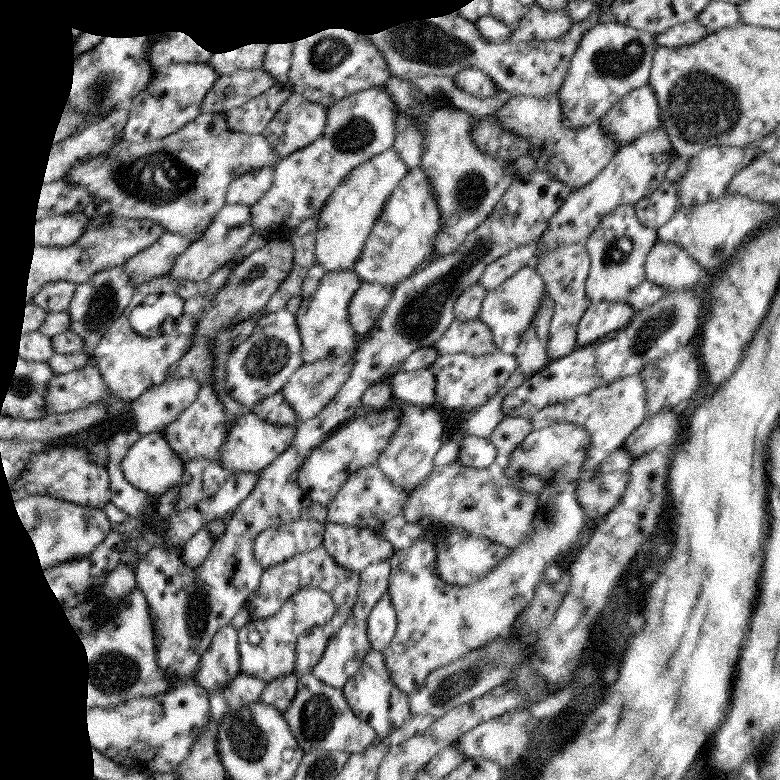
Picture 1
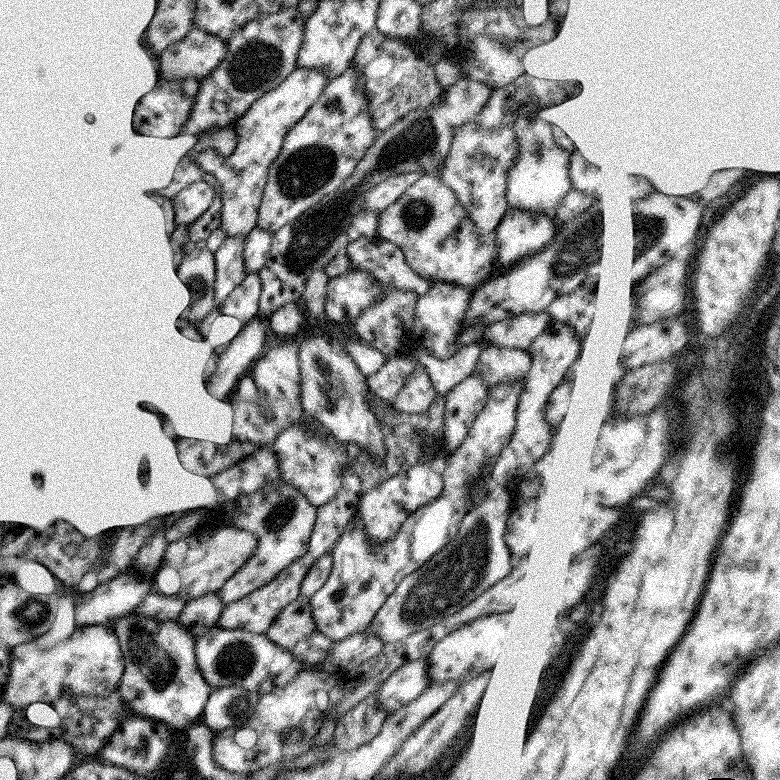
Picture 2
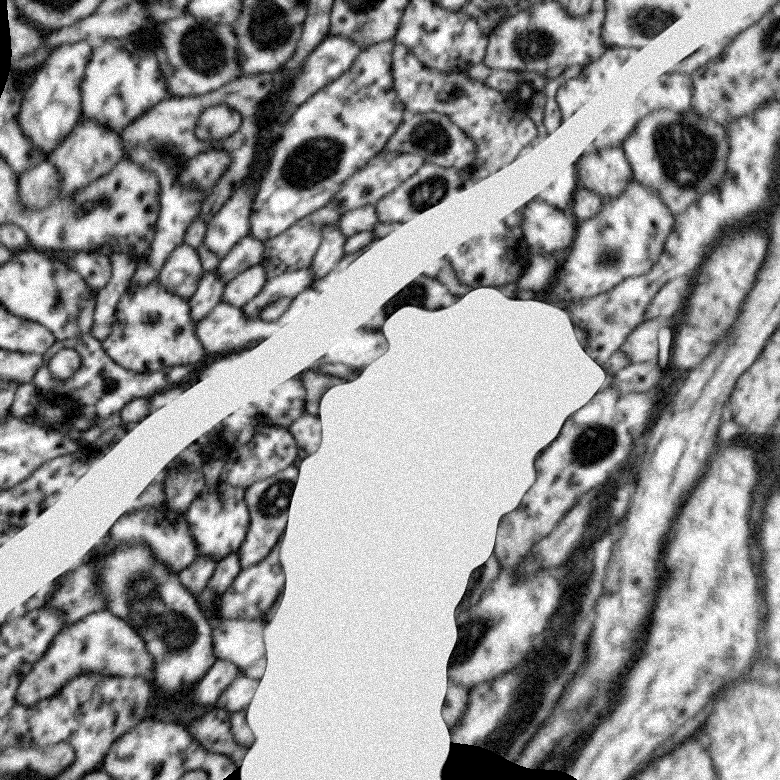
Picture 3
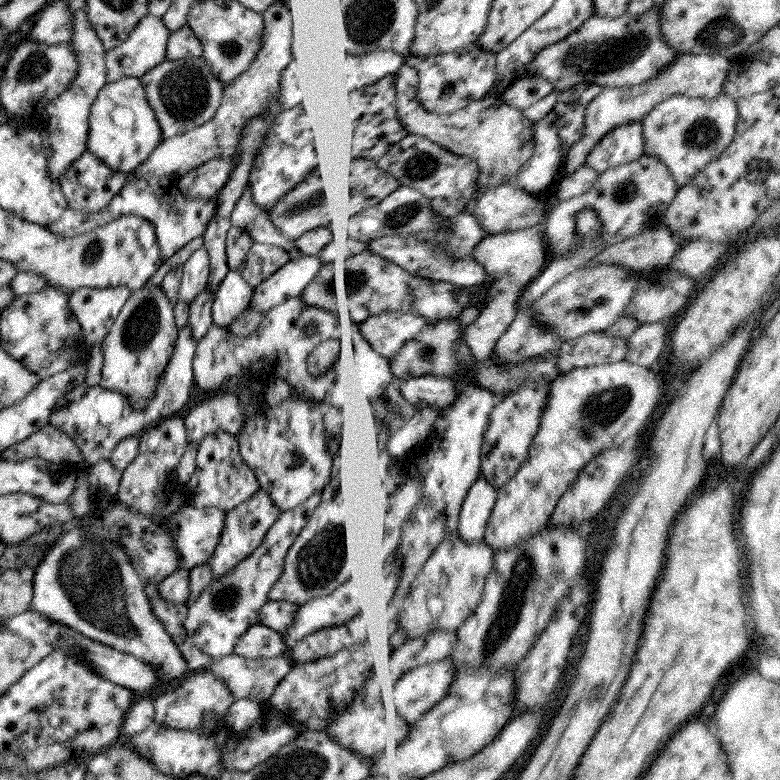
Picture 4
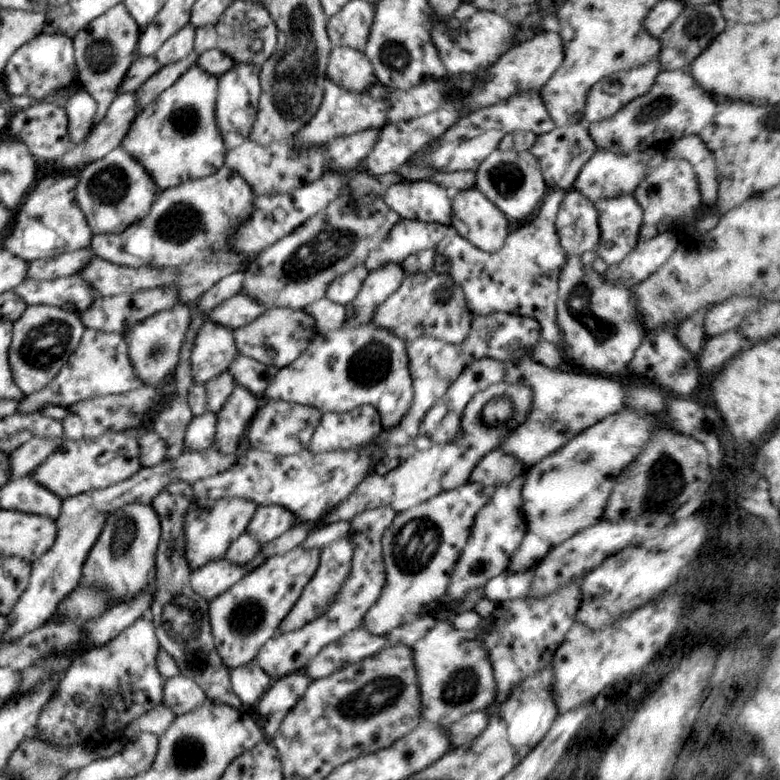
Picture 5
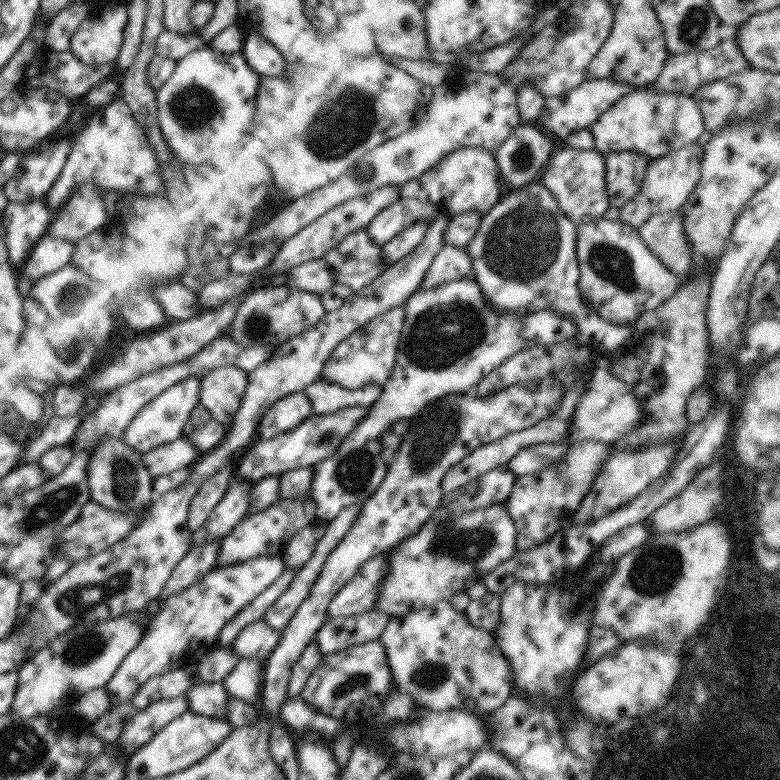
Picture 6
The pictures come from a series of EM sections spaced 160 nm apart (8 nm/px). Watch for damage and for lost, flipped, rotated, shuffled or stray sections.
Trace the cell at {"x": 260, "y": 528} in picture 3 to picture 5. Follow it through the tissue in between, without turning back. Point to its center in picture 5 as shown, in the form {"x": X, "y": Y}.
{"x": 440, "y": 469}

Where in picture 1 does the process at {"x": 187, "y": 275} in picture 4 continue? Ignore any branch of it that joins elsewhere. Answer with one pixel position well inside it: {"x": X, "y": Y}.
{"x": 348, "y": 218}

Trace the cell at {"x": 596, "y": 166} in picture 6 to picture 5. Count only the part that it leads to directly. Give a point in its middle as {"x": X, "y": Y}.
{"x": 578, "y": 224}

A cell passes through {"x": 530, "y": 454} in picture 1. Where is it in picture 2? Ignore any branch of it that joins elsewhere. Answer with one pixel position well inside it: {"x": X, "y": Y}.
{"x": 497, "y": 365}

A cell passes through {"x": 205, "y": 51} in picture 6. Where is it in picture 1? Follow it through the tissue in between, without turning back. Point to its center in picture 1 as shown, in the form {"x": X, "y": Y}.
{"x": 148, "y": 265}

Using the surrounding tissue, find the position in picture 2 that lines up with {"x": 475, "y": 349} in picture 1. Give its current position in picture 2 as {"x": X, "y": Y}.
{"x": 379, "y": 263}

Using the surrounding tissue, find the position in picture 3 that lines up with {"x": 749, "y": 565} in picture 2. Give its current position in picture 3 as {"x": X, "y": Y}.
{"x": 690, "y": 570}

